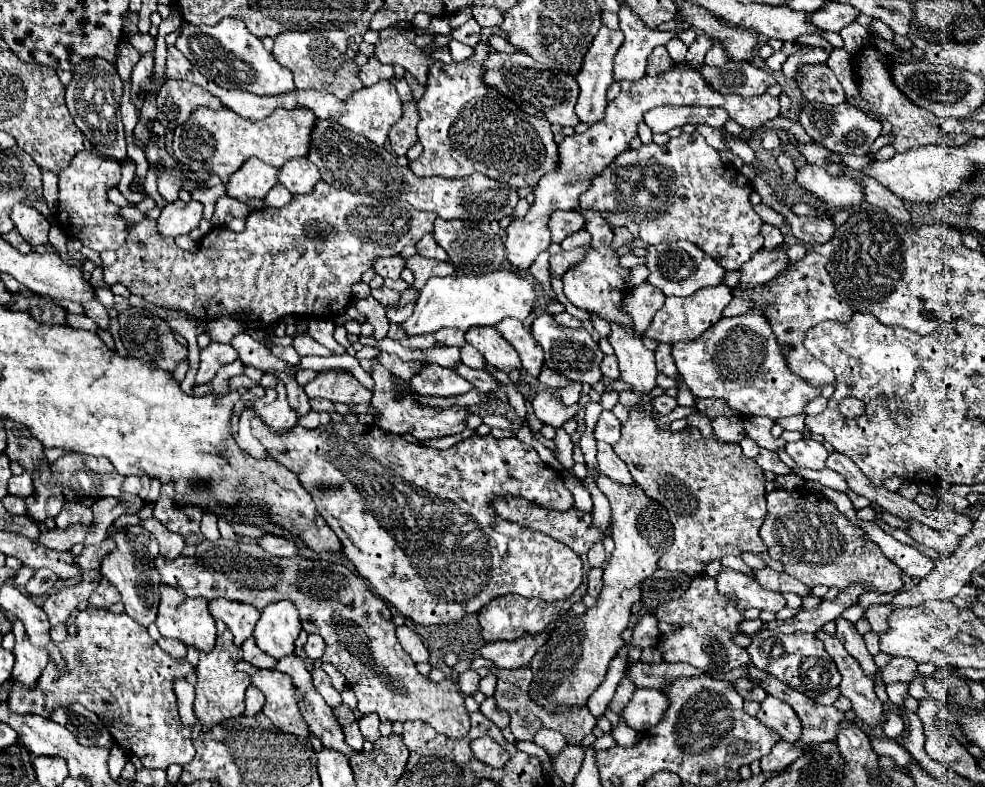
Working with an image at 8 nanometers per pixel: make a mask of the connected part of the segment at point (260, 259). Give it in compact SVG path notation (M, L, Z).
M320 182L312 194L302 194L302 196L294 196L292 202L288 206L282 208L258 208L252 210L246 216L246 228L242 232L232 232L228 228L214 228L210 230L198 246L198 252L188 252L182 250L180 246L176 246L174 238L166 238L156 230L156 220L152 218L144 218L142 222L134 222L132 226L128 226L128 238L124 242L124 246L120 246L116 250L116 262L112 266L104 268L104 282L106 284L124 284L132 294L146 298L150 304L164 308L164 310L180 310L186 312L190 316L194 316L200 322L210 322L210 320L218 320L218 318L232 318L238 310L242 310L242 322L250 324L250 326L262 326L262 328L272 328L278 320L282 320L284 316L316 316L316 318L330 318L336 316L340 312L344 312L348 308L348 304L352 302L352 284L360 282L362 272L366 272L368 268L374 266L376 258L384 258L384 256L396 256L404 246L414 246L424 234L428 234L432 230L436 214L430 212L418 212L414 210L410 204L406 202L398 202L394 198L384 198L384 200L376 200L370 194L352 194L348 190L336 190L332 184L328 182Z

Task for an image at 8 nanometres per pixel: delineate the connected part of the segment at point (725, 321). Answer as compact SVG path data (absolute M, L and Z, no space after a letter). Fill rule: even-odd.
M748 310L742 316L722 318L694 342L674 342L674 362L684 382L694 384L698 398L722 398L736 414L770 416L772 420L800 414L820 390L794 374L772 332L764 310Z

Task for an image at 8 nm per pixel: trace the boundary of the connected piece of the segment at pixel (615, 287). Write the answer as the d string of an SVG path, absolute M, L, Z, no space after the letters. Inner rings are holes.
M580 210L580 212L585 218L585 229L592 236L592 250L586 254L586 258L568 268L568 272L562 276L564 280L564 294L566 298L586 310L586 312L596 312L600 314L604 320L614 320L622 326L626 326L628 330L632 330L632 318L620 310L620 304L624 300L624 290L626 290L626 278L630 276L630 270L622 270L622 266L618 264L618 256L616 252L610 248L610 242L612 242L612 230L610 230L610 225L594 210Z

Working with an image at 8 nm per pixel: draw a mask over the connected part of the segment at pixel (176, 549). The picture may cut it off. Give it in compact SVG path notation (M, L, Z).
M146 518L140 522L142 526L146 526L148 532L152 532L156 536L156 540L160 542L160 554L166 558L178 558L182 548L186 546L186 538L180 534L170 532L160 520L156 518Z

